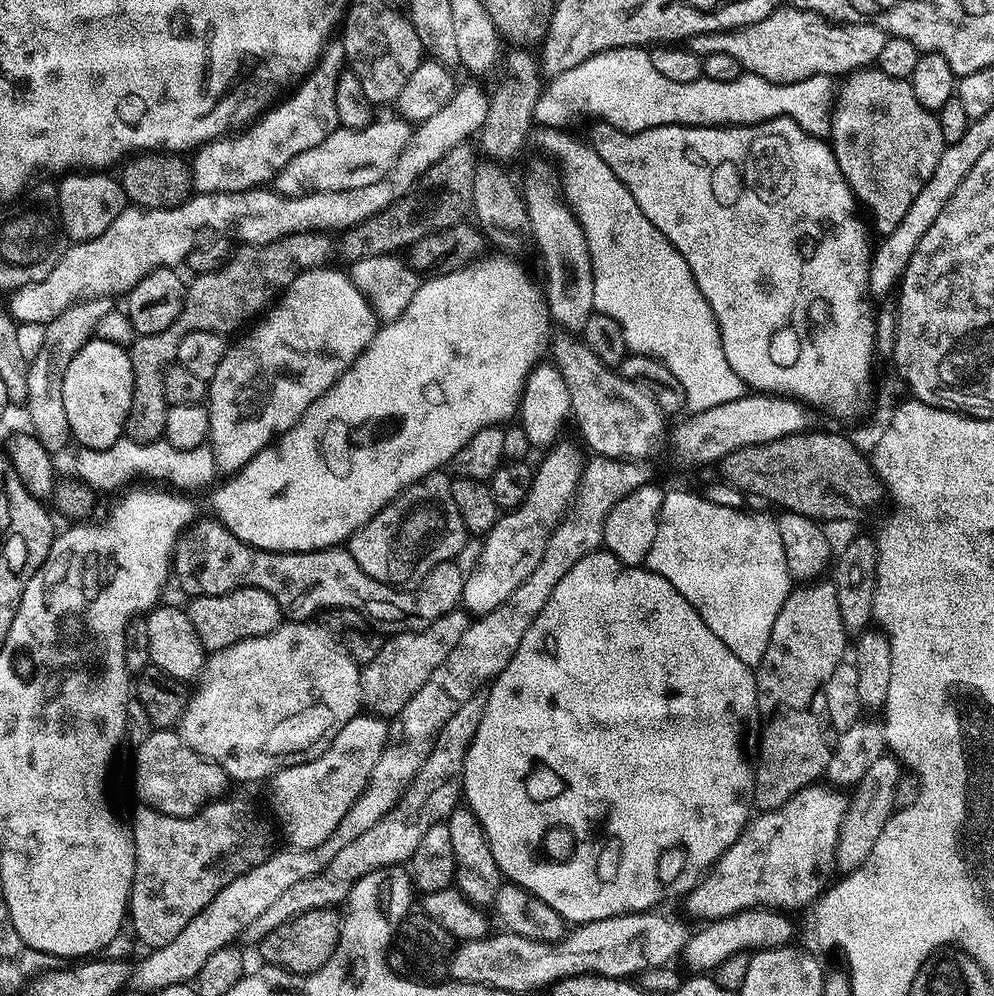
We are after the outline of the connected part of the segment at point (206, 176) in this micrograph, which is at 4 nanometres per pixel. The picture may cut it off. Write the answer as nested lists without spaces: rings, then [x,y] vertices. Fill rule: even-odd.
[[[336,38],[329,39],[312,71],[283,99],[271,105],[247,126],[241,127],[237,136],[219,136],[191,153],[191,187],[197,193],[237,192],[275,181],[292,158],[298,158],[298,154],[302,154],[302,150],[310,150],[310,146],[318,146],[318,142],[325,140],[338,127],[338,110],[334,110],[334,86],[338,86],[338,78],[345,68],[343,43]]]

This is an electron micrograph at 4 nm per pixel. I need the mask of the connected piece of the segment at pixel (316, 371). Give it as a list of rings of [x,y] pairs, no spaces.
[[[332,267],[311,268],[309,272],[298,274],[279,299],[239,337],[241,340],[225,351],[214,378],[207,381],[208,435],[216,467],[221,473],[239,472],[254,454],[279,440],[280,435],[290,430],[290,426],[306,414],[308,407],[322,398],[337,378],[351,368],[376,337],[378,317],[375,309],[347,271],[339,272]]]

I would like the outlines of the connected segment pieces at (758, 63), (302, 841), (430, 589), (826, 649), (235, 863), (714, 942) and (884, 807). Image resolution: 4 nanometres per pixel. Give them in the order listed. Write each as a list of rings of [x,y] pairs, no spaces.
[[[781,6],[775,8],[762,22],[747,24],[745,28],[733,28],[726,32],[707,32],[693,36],[690,47],[701,58],[710,54],[730,54],[742,62],[745,73],[766,78],[772,84],[789,84],[805,80],[811,76],[843,77],[845,74],[856,71],[857,68],[866,68],[877,63],[879,54],[889,38],[873,24],[842,24],[827,20],[816,12],[807,12],[804,8]]]
[[[375,714],[355,716],[353,720],[346,722],[346,726],[342,726],[342,730],[338,730],[338,738],[334,738],[332,745],[321,756],[310,762],[302,762],[298,766],[283,768],[281,772],[271,777],[272,812],[276,815],[276,820],[280,823],[280,828],[291,847],[305,852],[322,846],[330,838],[330,834],[334,834],[342,818],[346,818],[350,806],[354,806],[354,802],[366,790],[374,766],[378,766],[380,755],[388,745],[389,727],[387,719]]]
[[[216,524],[212,529],[195,528],[189,529],[181,535],[176,544],[174,553],[174,576],[184,584],[192,584],[196,576],[200,579],[203,595],[221,596],[235,588],[251,586],[253,588],[265,588],[278,602],[282,610],[288,608],[292,612],[301,612],[301,617],[308,618],[311,612],[323,613],[329,608],[349,608],[358,610],[371,622],[373,628],[384,634],[395,634],[398,632],[422,632],[430,622],[438,622],[442,614],[457,611],[464,599],[464,578],[465,569],[459,568],[459,563],[449,562],[434,566],[430,574],[426,574],[420,583],[405,590],[402,588],[391,588],[389,584],[378,582],[354,562],[354,558],[347,550],[347,547],[337,546],[335,548],[319,548],[313,552],[263,552],[261,548],[251,548],[243,544],[238,537],[228,531],[223,525]]]
[[[822,579],[801,583],[801,588],[800,585],[793,587],[788,593],[786,602],[782,602],[782,610],[778,610],[778,618],[774,618],[774,630],[770,630],[766,654],[762,654],[762,662],[754,668],[756,716],[760,720],[760,765],[757,763],[754,768],[752,803],[760,812],[778,810],[778,806],[790,802],[798,790],[817,783],[827,773],[832,757],[833,745],[830,743],[828,703],[824,687],[826,682],[830,682],[830,674],[834,674],[849,651],[850,633],[838,610],[836,588],[831,579]]]
[[[232,795],[213,800],[193,816],[167,816],[143,806],[137,807],[137,812],[133,814],[130,835],[136,865],[132,889],[128,895],[127,915],[130,924],[132,920],[131,931],[134,936],[136,931],[137,938],[148,944],[149,949],[161,948],[166,946],[166,942],[174,942],[174,938],[182,934],[186,922],[190,922],[190,918],[201,912],[218,893],[226,890],[234,878],[246,874],[246,870],[254,870],[254,866],[262,866],[262,862],[266,862],[266,858],[272,855],[274,845],[267,822],[252,809],[250,801],[239,800]]]
[[[747,908],[721,920],[709,920],[703,925],[701,932],[693,931],[689,935],[682,960],[696,968],[692,970],[704,974],[726,962],[730,954],[751,954],[766,948],[787,948],[795,941],[792,939],[796,936],[796,924],[788,916],[791,915],[787,911],[778,908]]]
[[[885,754],[866,770],[860,783],[855,785],[848,801],[848,810],[843,826],[840,828],[840,838],[836,847],[836,866],[841,873],[853,872],[866,858],[870,858],[870,850],[874,850],[874,842],[878,842],[878,834],[886,826],[893,812],[897,811],[896,791],[900,785],[902,775],[902,764],[895,756]]]

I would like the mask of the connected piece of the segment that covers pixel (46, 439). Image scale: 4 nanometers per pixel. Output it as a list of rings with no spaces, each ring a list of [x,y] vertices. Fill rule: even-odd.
[[[64,312],[58,318],[52,319],[46,325],[44,332],[44,341],[41,345],[41,351],[32,362],[29,363],[27,380],[28,380],[28,398],[26,409],[33,427],[34,435],[42,445],[51,454],[58,454],[70,440],[71,428],[69,419],[66,418],[65,410],[65,374],[72,367],[74,355],[82,348],[84,344],[91,341],[95,325],[88,324],[84,328],[84,336],[80,336],[80,343],[76,344],[76,332],[72,328],[64,328]]]

